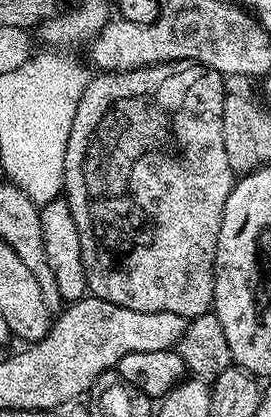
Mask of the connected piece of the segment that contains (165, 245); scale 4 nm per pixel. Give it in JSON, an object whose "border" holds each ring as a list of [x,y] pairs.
{"border":[[[182,60],[116,73],[102,71],[94,76],[87,80],[84,95],[80,95],[80,103],[76,107],[76,119],[72,119],[68,151],[64,151],[62,180],[66,202],[72,207],[72,219],[76,219],[76,231],[80,231],[80,255],[84,259],[86,288],[93,296],[116,303],[116,307],[132,307],[132,311],[172,311],[187,319],[209,313],[214,303],[214,256],[219,241],[220,220],[223,218],[224,204],[238,178],[229,166],[224,148],[223,109],[228,92],[227,86],[224,87],[225,78],[214,68],[196,61]]]}

